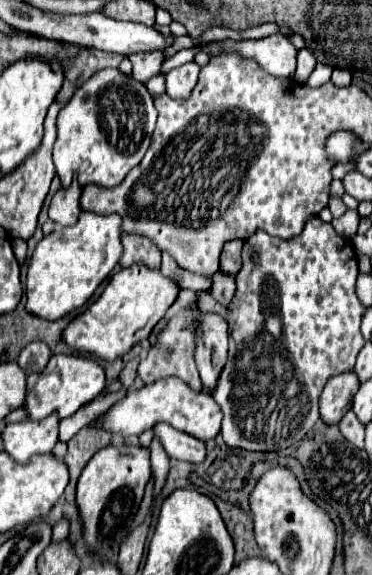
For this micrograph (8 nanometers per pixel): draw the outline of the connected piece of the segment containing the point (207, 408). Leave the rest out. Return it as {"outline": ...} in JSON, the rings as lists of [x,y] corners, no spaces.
{"outline":[[[166,377],[142,387],[140,391],[128,391],[124,399],[116,401],[104,415],[96,417],[92,427],[104,429],[110,433],[122,433],[122,437],[138,437],[142,431],[152,429],[156,423],[168,423],[182,433],[208,441],[220,433],[222,411],[218,403],[212,399],[212,395],[192,391],[178,377]]]}

